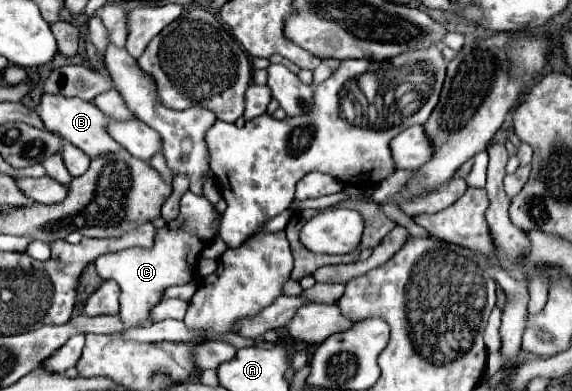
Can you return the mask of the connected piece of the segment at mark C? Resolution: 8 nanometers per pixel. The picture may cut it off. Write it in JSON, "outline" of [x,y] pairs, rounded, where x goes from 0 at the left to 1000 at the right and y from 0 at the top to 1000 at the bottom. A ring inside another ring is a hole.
{"outline":[[[323,491],[316,506],[316,547],[302,568],[288,573],[274,604],[271,629],[260,639],[226,634],[205,650],[187,650],[166,665],[170,701],[180,716],[201,716],[212,731],[212,818],[222,839],[247,839],[260,808],[260,788],[278,772],[285,737],[302,726],[323,726],[341,701],[341,660],[351,639],[376,609],[369,583],[379,547],[372,542],[365,512],[358,501],[341,501],[337,491]]]}

